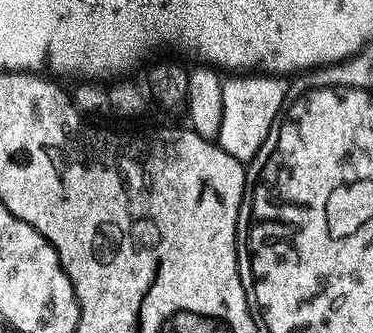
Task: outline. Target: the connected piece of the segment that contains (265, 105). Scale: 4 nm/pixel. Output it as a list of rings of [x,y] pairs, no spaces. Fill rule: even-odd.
[[[249,74],[232,78],[235,79],[227,80],[223,85],[223,114],[217,143],[228,155],[247,164],[258,157],[258,150],[266,140],[271,124],[276,122],[289,86],[282,77],[274,75]]]

